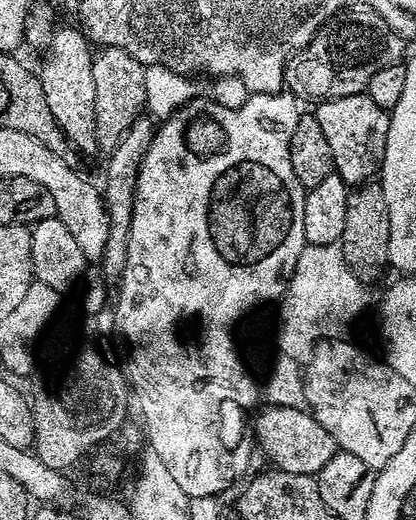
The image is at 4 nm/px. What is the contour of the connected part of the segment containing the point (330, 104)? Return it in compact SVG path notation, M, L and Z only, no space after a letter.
M366 92L327 98L315 106L318 107L312 110L312 117L320 124L324 140L328 140L333 173L339 174L350 188L371 181L379 173L386 151L390 127L388 111L373 102Z

